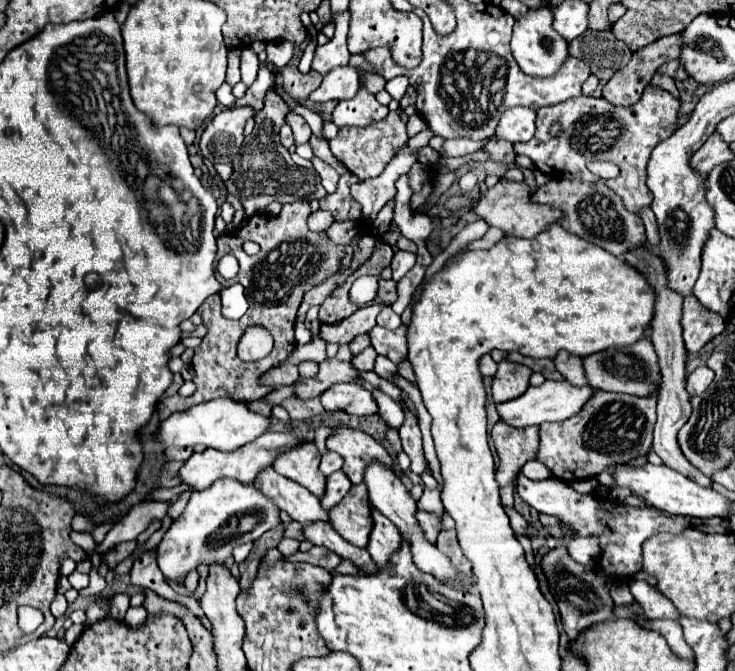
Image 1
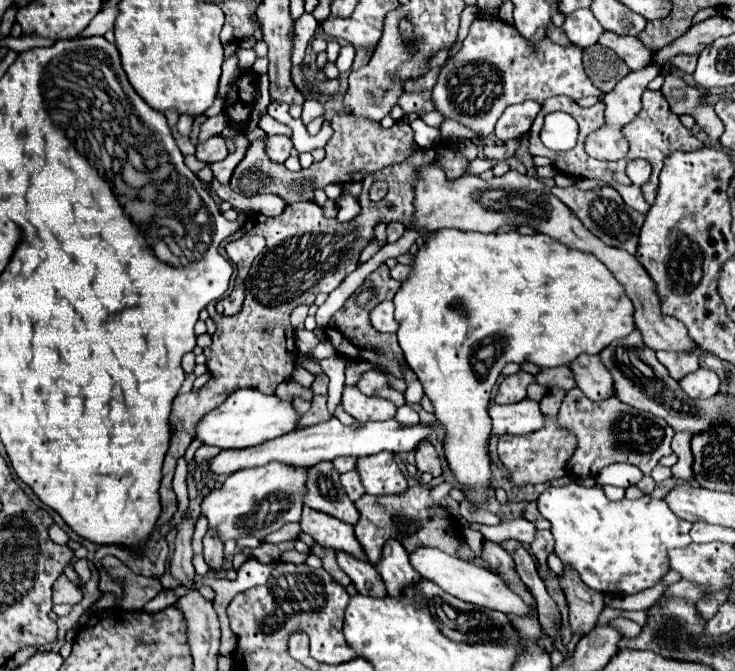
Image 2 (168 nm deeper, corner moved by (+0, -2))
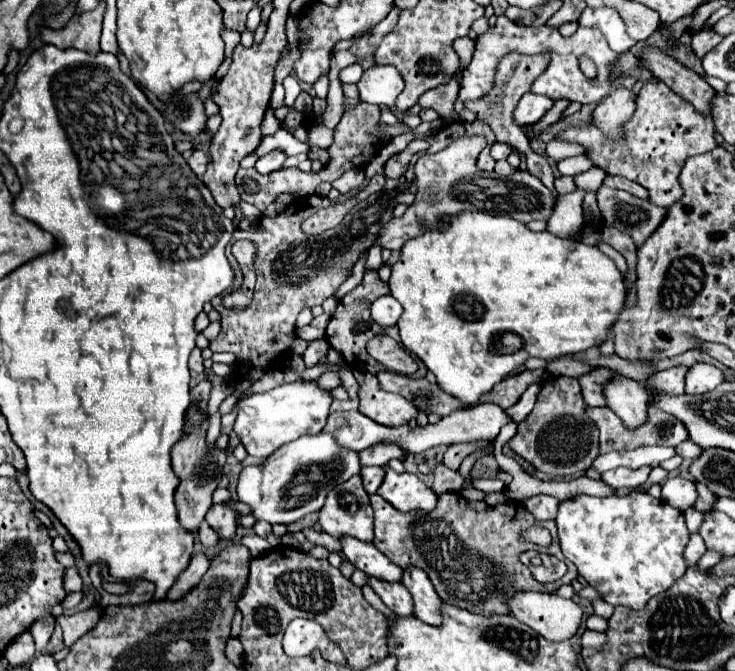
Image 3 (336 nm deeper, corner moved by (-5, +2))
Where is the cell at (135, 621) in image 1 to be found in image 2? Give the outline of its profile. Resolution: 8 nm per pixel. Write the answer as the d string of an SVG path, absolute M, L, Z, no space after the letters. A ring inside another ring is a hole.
M161 592L161 594L157 594L151 602L145 604L143 612L147 612L147 614L155 614L155 612L159 612L159 610L163 610L163 608L175 604L175 600L177 600L177 596L173 596L171 592Z

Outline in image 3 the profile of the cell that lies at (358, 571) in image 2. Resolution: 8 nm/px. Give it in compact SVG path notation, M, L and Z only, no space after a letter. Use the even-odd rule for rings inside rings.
M372 580L368 582L374 592L384 600L384 604L398 616L398 618L408 618L414 616L414 602L412 594L402 586L402 584L384 584L382 580Z

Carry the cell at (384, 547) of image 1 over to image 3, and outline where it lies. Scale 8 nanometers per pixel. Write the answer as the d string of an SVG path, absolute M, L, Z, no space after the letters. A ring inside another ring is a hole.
M406 568L402 584L414 596L416 618L422 620L424 624L440 626L442 624L442 604L440 604L442 600L432 588L432 582L428 580L426 572L420 572L420 568Z

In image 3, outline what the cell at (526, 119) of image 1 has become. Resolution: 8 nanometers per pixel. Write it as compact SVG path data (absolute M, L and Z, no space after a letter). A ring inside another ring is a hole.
M528 92L520 98L520 104L514 112L514 120L516 120L516 124L522 124L522 128L530 126L530 124L538 122L552 108L552 104L554 104L552 98Z

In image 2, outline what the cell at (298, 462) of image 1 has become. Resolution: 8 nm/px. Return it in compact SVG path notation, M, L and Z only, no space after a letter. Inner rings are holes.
M319 462L307 468L303 504L313 510L331 514L347 524L355 524L359 518L353 502L347 498L343 486L339 484L339 474L331 468L331 462Z

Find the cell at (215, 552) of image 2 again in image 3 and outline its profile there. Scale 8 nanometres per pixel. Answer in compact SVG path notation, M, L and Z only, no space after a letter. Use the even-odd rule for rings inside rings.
M214 504L208 510L206 520L222 540L230 540L236 534L236 512L228 504Z

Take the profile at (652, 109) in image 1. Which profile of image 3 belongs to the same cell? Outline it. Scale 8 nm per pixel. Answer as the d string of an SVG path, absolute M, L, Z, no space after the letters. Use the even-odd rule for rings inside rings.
M646 82L642 86L636 100L636 112L626 124L626 142L612 140L592 124L586 124L586 128L568 128L558 138L586 146L586 154L598 168L602 168L606 174L624 176L642 184L648 190L650 202L664 208L678 202L684 194L678 174L686 158L716 148L712 116L706 118L700 114L690 102L674 94L664 82Z

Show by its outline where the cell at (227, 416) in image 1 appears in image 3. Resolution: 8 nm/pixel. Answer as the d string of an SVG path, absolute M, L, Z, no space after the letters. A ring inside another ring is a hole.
M288 382L272 388L270 392L252 394L240 400L234 432L248 454L268 458L286 442L292 442L304 434L320 434L330 414L330 404L330 390L320 388L318 382Z

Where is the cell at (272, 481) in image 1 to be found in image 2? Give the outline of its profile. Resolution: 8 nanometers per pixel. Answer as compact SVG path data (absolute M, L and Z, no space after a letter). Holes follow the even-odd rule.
M303 506L299 524L301 524L301 530L305 534L309 534L317 544L323 544L325 548L331 548L331 550L351 552L353 556L367 560L355 538L351 524L347 524L331 514L323 514L313 508L307 508L307 506Z

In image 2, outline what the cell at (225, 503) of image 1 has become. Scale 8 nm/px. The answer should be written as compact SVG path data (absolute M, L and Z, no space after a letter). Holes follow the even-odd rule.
M269 462L265 466L259 466L259 468L239 470L239 472L231 474L225 480L223 488L211 490L203 498L203 502L201 502L201 516L207 518L209 530L213 530L215 536L219 536L221 542L247 538L247 536L253 536L255 532L257 532L257 540L265 540L271 532L277 532L283 524L299 522L301 508L303 508L303 498L301 496L303 496L305 472L307 472L307 468L287 468L285 464L279 464L279 462Z

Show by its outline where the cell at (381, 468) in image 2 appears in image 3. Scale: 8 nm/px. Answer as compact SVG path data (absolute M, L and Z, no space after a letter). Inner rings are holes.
M386 466L386 478L378 494L390 502L400 512L424 510L432 512L436 508L436 494L414 474L396 474Z

